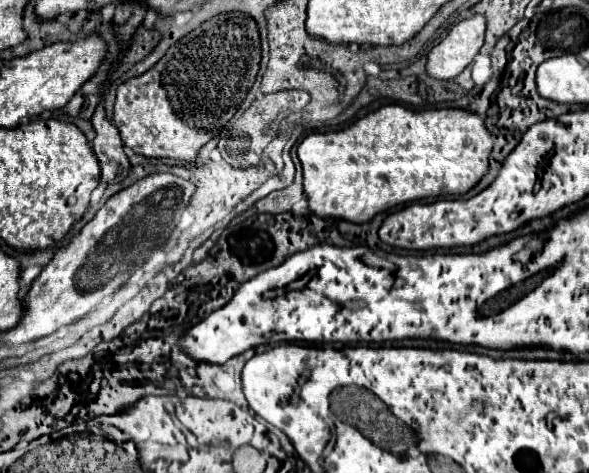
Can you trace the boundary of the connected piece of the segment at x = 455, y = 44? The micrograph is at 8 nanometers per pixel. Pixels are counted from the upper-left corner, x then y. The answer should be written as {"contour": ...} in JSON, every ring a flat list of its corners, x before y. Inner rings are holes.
{"contour":[[471,16,453,26,453,30,427,54,427,74,437,80,459,76,483,46,485,18]]}

